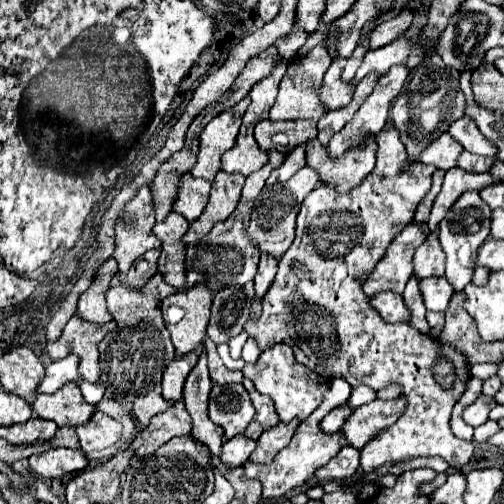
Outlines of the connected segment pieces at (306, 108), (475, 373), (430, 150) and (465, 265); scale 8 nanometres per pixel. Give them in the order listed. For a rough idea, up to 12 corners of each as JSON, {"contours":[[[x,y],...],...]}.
{"contours":[[[318,45],[280,81],[272,121],[318,121],[314,95],[332,63]],[[500,363],[474,364],[471,377],[495,376]],[[442,133],[418,158],[448,170],[456,166],[458,145]],[[468,191],[440,221],[446,279],[470,283],[476,251],[490,233],[490,209]]]}

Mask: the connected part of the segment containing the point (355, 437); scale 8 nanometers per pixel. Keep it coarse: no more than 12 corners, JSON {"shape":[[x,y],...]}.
{"shape":[[406,397],[356,407],[340,433],[362,449],[404,411]]}

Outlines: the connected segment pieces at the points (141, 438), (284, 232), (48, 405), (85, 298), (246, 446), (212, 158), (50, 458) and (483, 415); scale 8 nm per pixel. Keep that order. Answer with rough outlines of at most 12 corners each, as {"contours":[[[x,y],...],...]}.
{"contours":[[[184,401],[152,417],[130,443],[136,457],[150,455],[192,429]],[[304,167],[254,201],[248,239],[280,259],[300,203],[316,185]],[[76,383],[38,395],[32,409],[58,427],[84,425],[94,405]],[[116,259],[102,263],[80,295],[76,315],[108,323],[104,295],[116,273]],[[236,435],[222,443],[226,465],[244,465],[256,441]],[[250,99],[216,115],[200,135],[194,179],[212,181],[234,147]],[[52,449],[30,457],[30,471],[56,479],[86,469],[84,453]],[[478,395],[464,409],[462,417],[468,425],[478,427],[486,423],[488,413],[496,401]]]}

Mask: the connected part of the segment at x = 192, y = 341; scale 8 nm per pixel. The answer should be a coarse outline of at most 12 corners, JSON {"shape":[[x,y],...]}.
{"shape":[[182,289],[160,309],[176,355],[202,345],[212,293]]}

